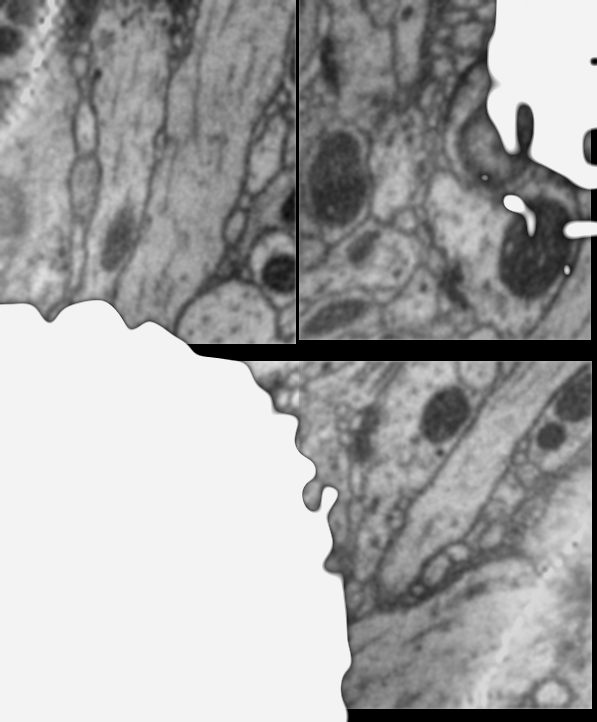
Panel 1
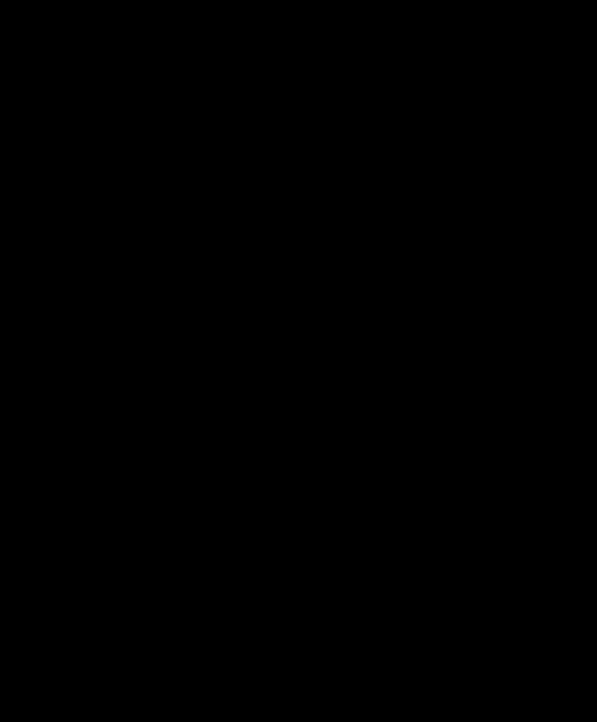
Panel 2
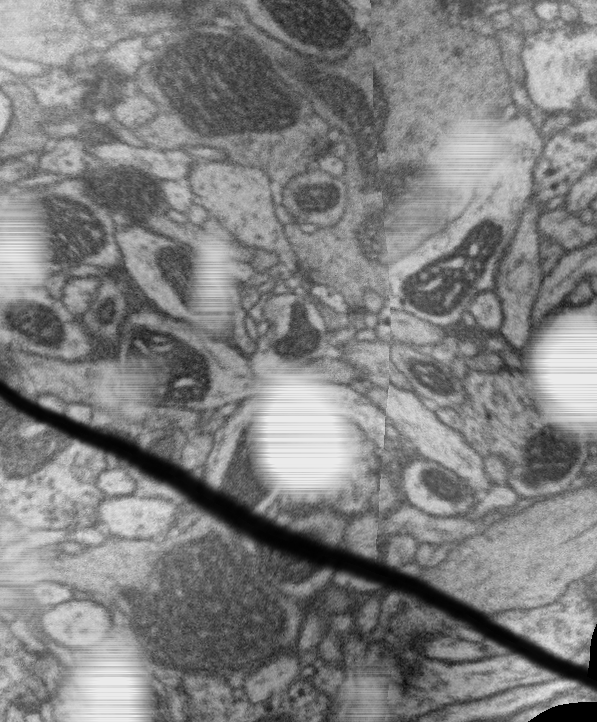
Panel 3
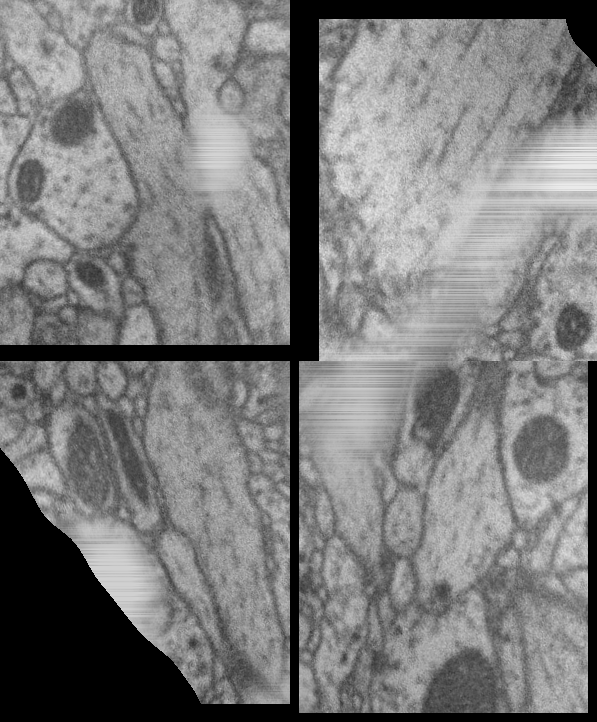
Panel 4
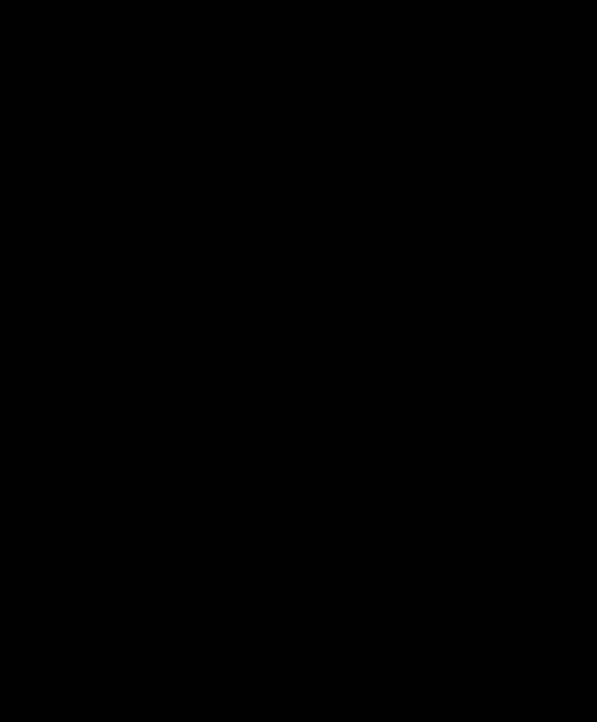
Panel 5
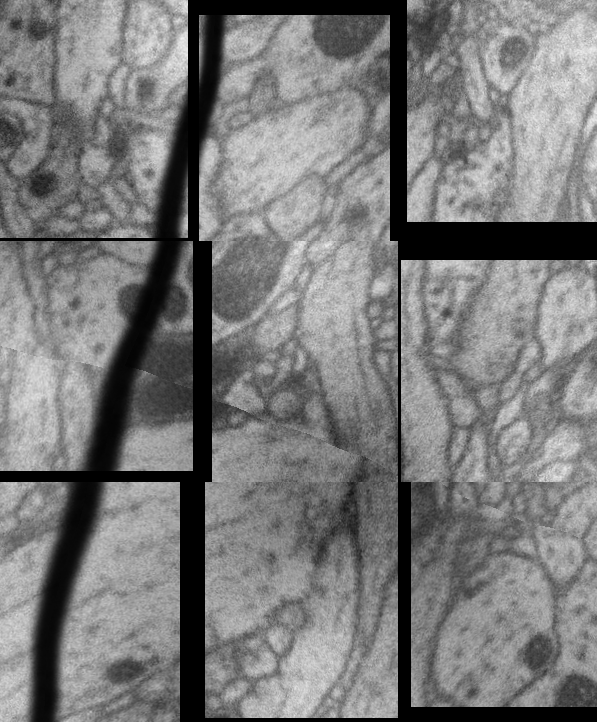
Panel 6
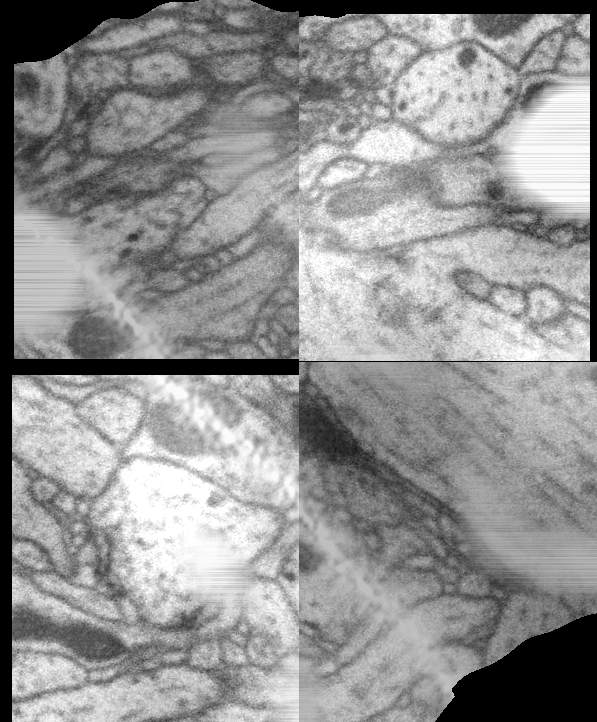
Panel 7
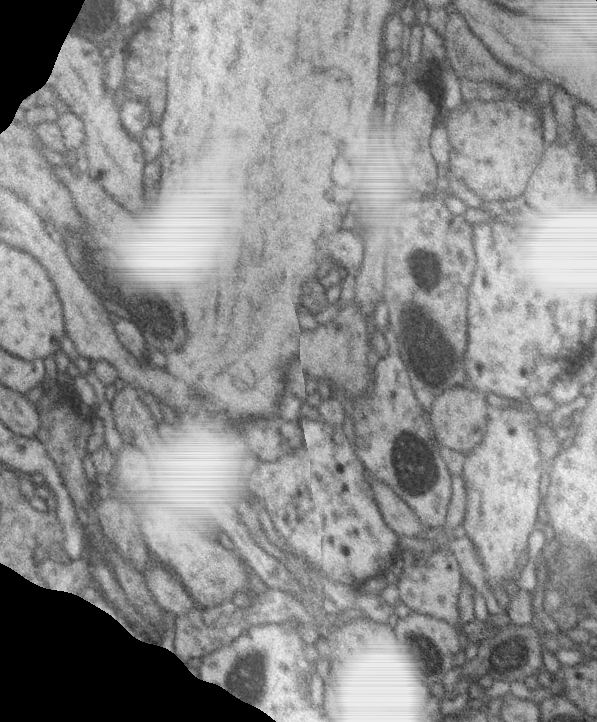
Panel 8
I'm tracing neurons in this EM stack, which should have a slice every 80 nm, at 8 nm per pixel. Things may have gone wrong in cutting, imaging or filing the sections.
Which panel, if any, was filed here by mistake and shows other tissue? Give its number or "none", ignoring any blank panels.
3

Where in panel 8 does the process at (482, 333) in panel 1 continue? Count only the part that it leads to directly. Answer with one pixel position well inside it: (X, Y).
(560, 179)

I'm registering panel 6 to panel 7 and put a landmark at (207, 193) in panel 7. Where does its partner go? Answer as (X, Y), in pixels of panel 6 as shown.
(453, 365)

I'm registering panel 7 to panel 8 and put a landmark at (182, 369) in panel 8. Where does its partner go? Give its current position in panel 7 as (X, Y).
(300, 198)

